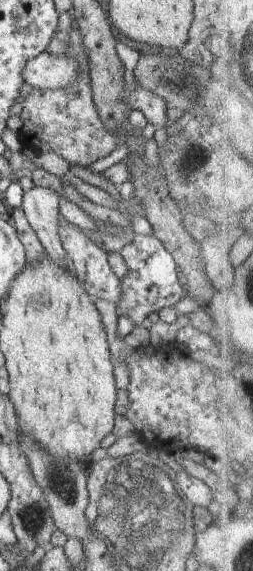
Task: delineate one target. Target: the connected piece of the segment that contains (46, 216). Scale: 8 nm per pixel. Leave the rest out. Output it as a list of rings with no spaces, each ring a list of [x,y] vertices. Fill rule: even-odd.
[[[35,186],[25,192],[23,207],[27,222],[37,231],[37,235],[45,244],[44,249],[49,259],[71,273],[73,265],[66,258],[62,243],[57,236],[56,220],[61,217],[59,212],[61,201],[55,190]]]

